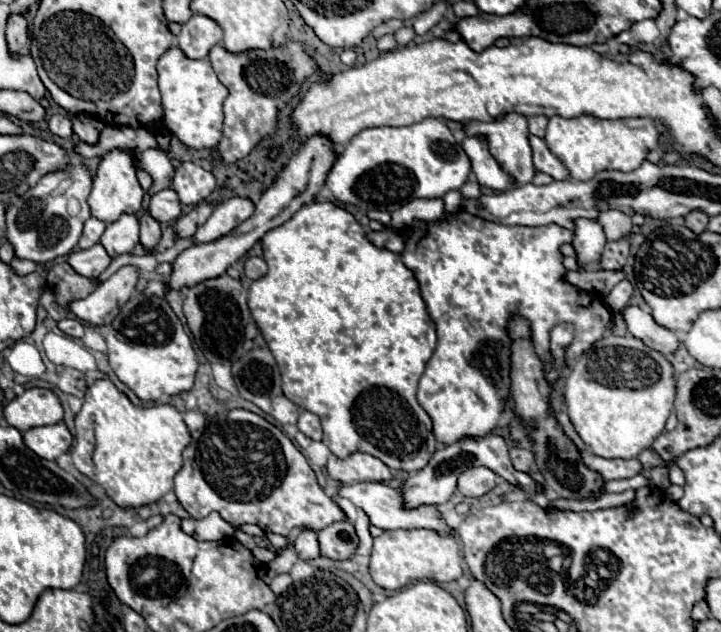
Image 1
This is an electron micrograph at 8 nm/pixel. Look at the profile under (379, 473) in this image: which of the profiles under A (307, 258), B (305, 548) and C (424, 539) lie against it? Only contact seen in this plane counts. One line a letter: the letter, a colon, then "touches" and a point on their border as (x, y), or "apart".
A: touches (368, 454)
B: apart
C: apart

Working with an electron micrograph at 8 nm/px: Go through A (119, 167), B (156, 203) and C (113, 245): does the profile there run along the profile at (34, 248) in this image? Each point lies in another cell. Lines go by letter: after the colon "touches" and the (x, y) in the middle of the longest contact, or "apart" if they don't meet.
A: touches (88, 195)
B: apart
C: apart

